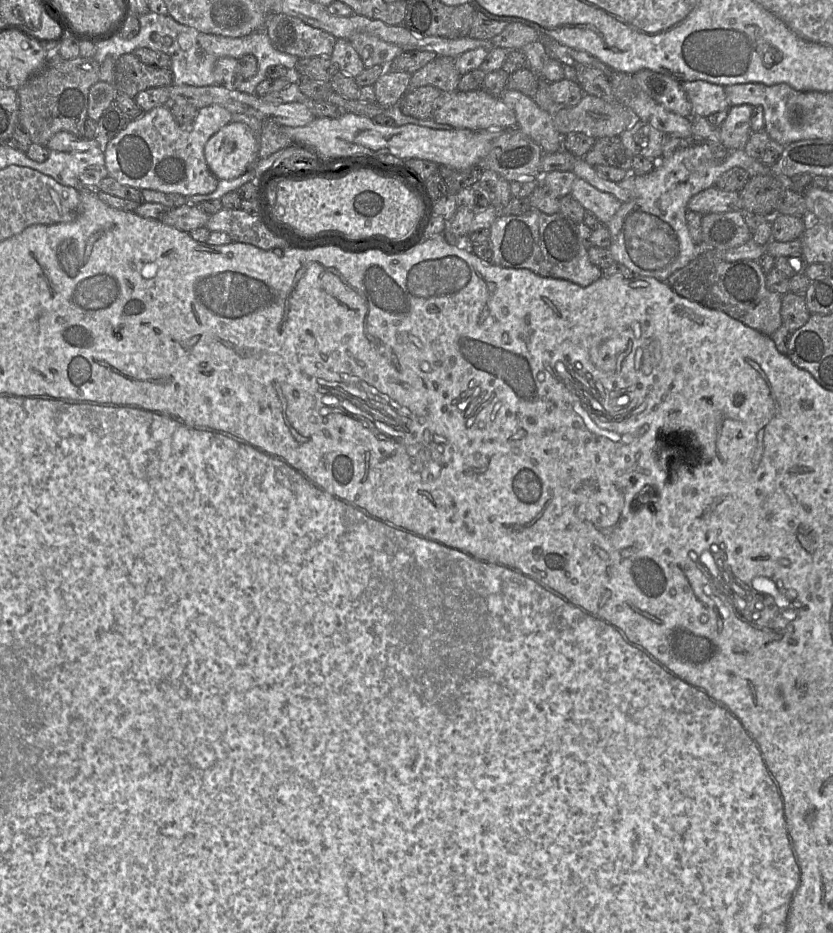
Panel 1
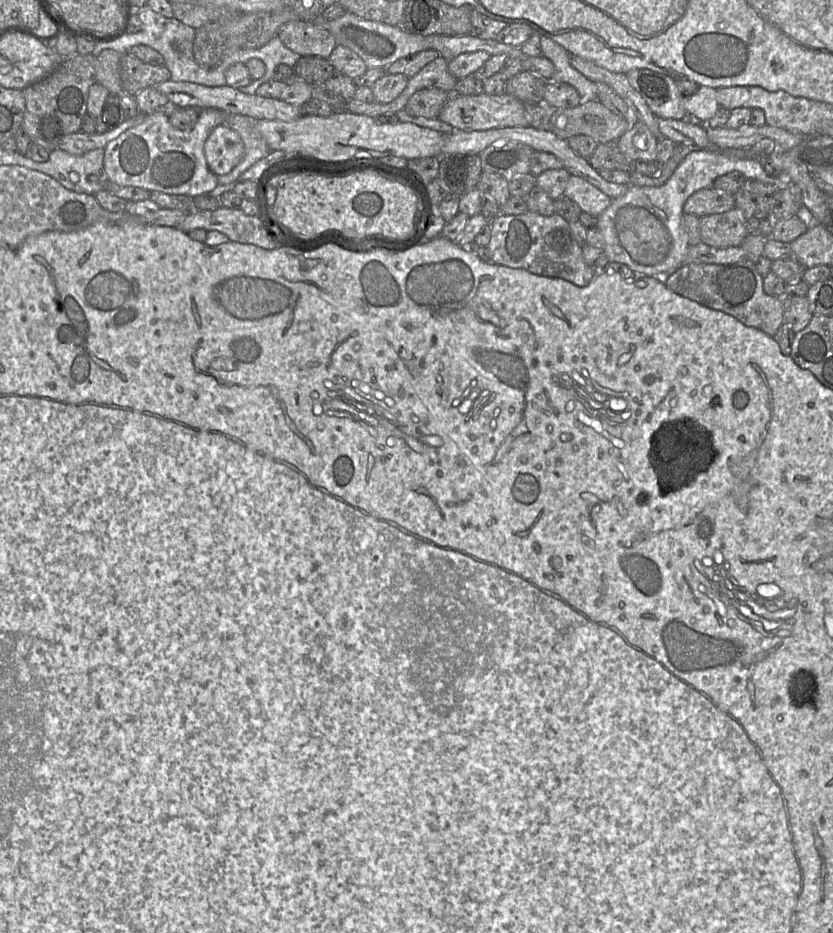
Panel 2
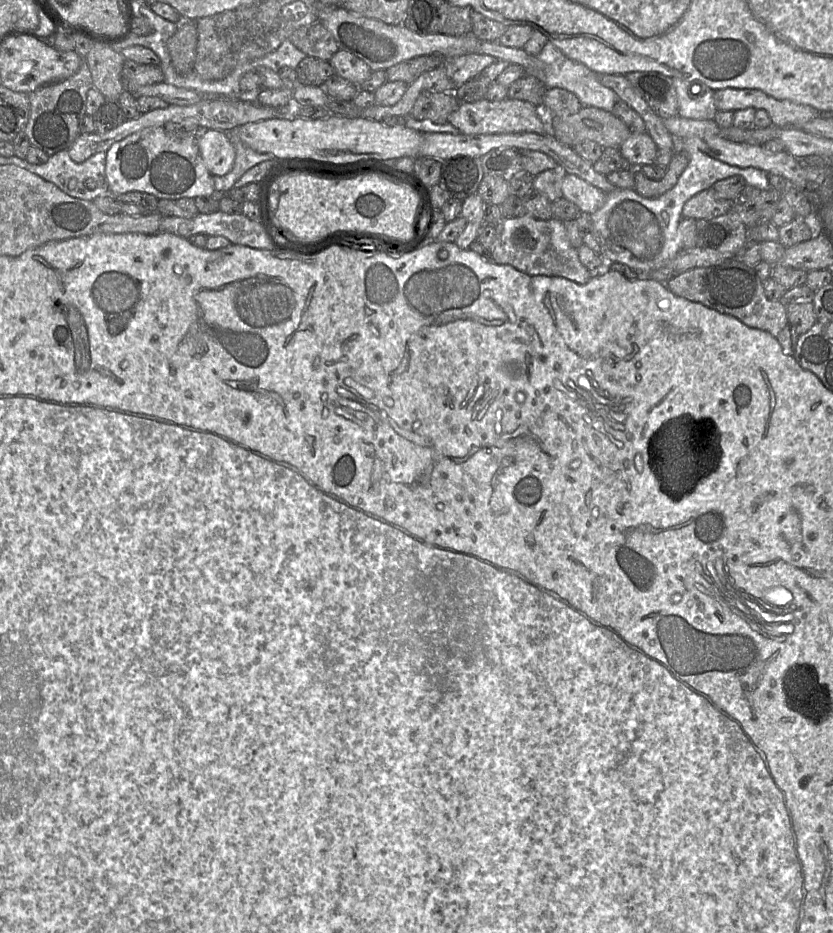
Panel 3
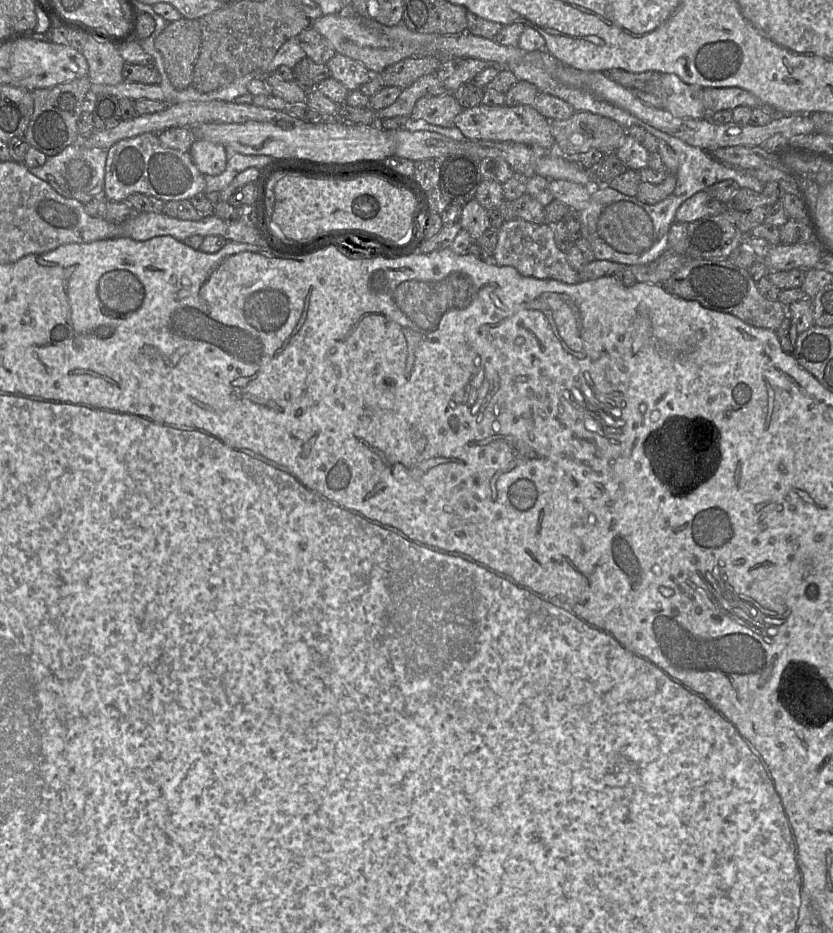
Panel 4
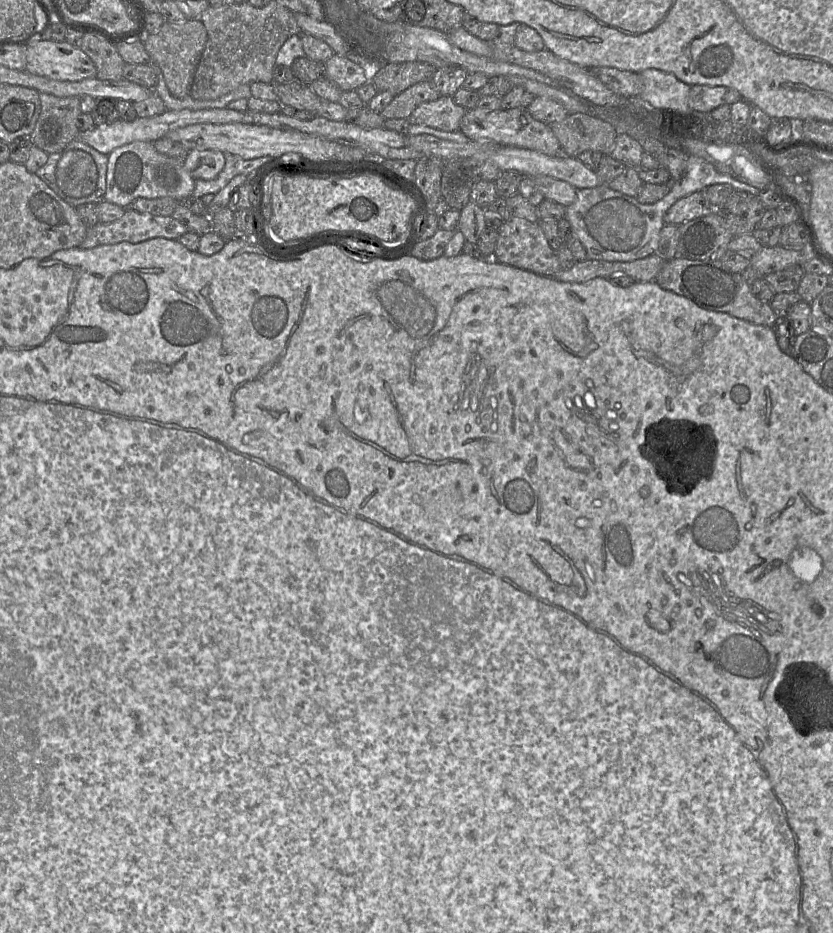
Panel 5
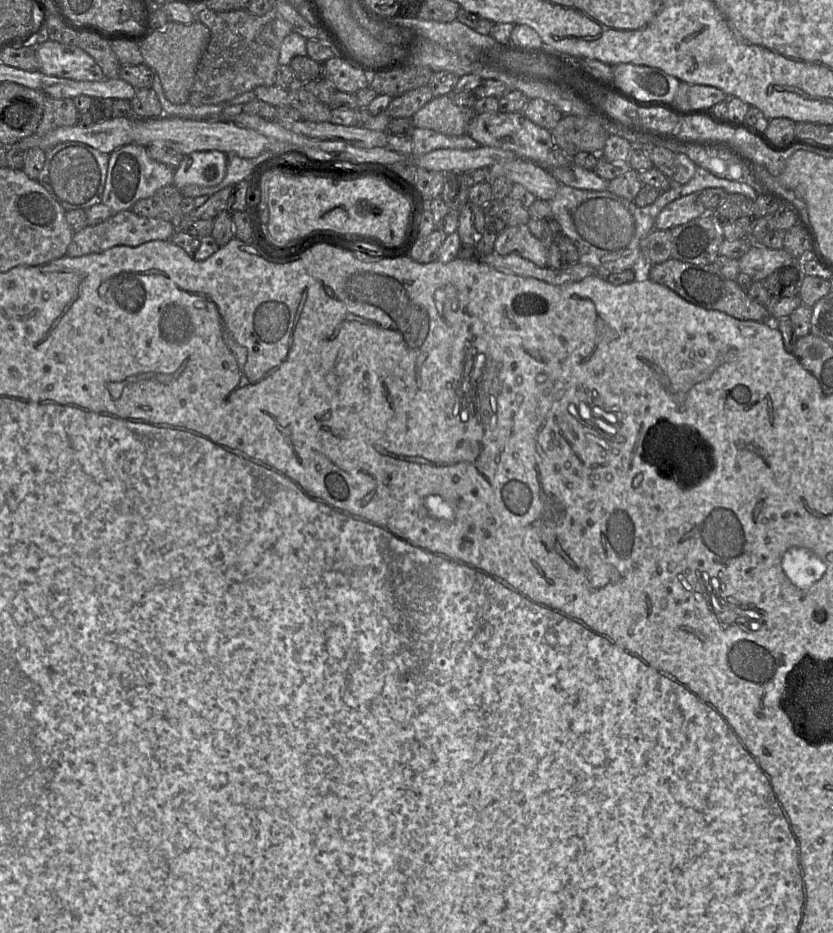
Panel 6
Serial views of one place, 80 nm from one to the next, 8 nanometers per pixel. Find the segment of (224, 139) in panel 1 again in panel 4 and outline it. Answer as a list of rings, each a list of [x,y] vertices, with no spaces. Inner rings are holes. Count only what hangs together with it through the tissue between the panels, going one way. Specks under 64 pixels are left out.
[[[196,139],[189,154],[197,169],[205,176],[221,174],[227,164],[226,148],[218,143]]]

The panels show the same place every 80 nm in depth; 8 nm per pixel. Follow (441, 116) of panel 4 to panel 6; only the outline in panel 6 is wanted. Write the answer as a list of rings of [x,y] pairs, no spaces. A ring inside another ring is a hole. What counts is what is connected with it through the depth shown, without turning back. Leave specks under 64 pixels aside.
[[[451,95],[434,97],[413,116],[415,128],[425,128],[448,136],[462,136],[476,113],[473,108],[457,106]]]

